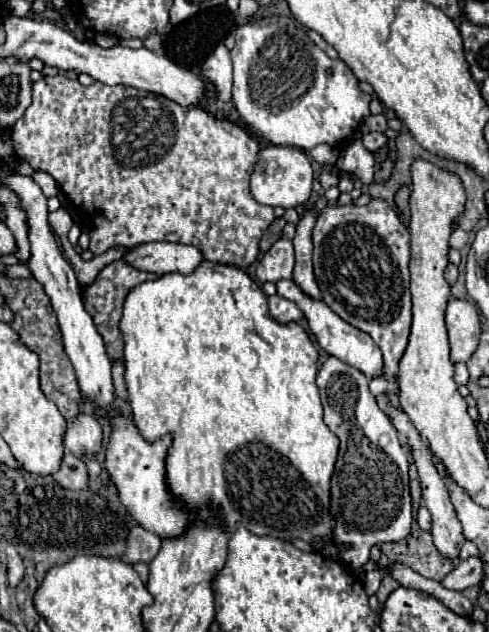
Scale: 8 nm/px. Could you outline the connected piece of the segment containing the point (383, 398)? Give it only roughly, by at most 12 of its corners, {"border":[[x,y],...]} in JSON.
{"border":[[387,395],[379,407],[407,439],[423,501],[433,521],[437,551],[459,559],[465,543],[461,523],[439,477],[431,451],[403,411]]}

